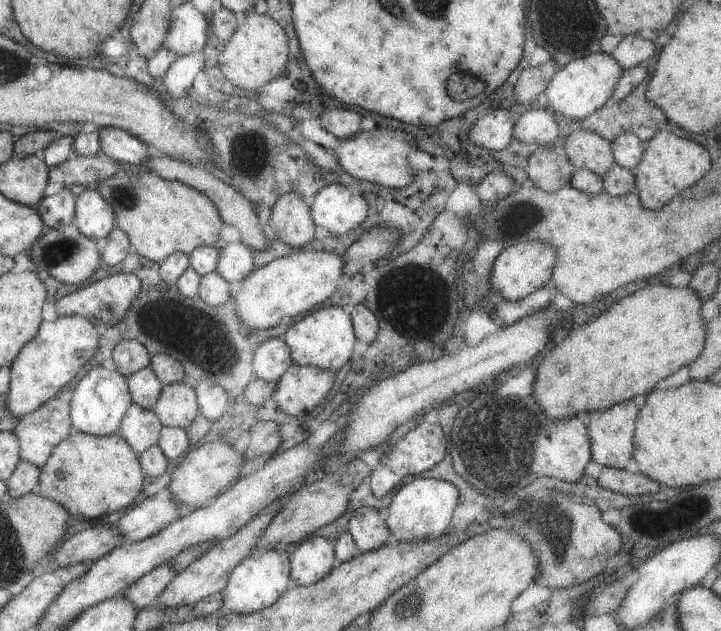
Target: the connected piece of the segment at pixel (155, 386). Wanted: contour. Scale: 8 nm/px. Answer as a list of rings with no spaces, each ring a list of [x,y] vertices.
[[[145,366],[129,374],[125,380],[131,402],[150,410],[159,398],[159,391],[163,388],[159,378],[153,374],[149,366]]]

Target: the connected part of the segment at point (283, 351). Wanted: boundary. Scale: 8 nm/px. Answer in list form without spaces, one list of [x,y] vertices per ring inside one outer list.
[[[271,337],[255,349],[252,356],[252,374],[254,378],[275,383],[292,363],[284,341]]]

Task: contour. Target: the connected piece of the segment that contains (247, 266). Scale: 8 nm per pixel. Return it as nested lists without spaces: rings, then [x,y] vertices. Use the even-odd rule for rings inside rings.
[[[241,242],[219,248],[215,272],[228,283],[245,278],[253,268],[253,251]]]

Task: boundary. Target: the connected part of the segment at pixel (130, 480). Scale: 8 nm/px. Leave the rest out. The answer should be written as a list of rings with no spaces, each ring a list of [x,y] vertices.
[[[74,431],[55,446],[40,469],[20,460],[5,481],[11,498],[33,493],[63,506],[70,520],[79,518],[96,523],[103,514],[131,507],[133,498],[141,490],[143,479],[138,456],[123,438],[115,433],[95,436]]]

